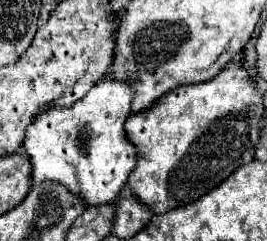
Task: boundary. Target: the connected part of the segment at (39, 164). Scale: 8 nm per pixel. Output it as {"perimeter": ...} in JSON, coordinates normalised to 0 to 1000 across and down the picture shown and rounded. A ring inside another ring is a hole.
{"perimeter":[[[393,324],[386,340],[363,340],[303,415],[288,415],[258,448],[184,448],[176,465],[146,473],[131,506],[109,515],[86,622],[109,639],[124,680],[124,755],[161,747],[213,747],[243,763],[266,797],[303,805],[326,838],[326,855],[371,855],[423,838],[453,780],[468,772],[483,722],[498,714],[513,680],[513,622],[498,598],[483,598],[476,548],[461,531],[468,498],[491,481],[491,423],[498,423],[506,373],[491,340]]]}

